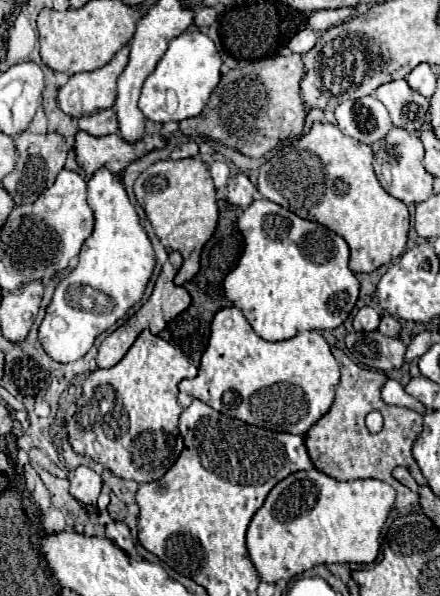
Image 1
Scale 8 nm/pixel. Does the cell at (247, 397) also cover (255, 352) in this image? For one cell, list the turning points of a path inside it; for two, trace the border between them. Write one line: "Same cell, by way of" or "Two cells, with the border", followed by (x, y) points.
Same cell, by way of (249, 375)

